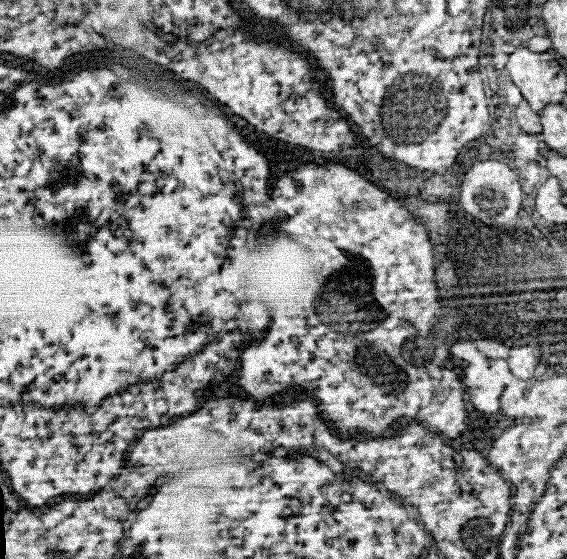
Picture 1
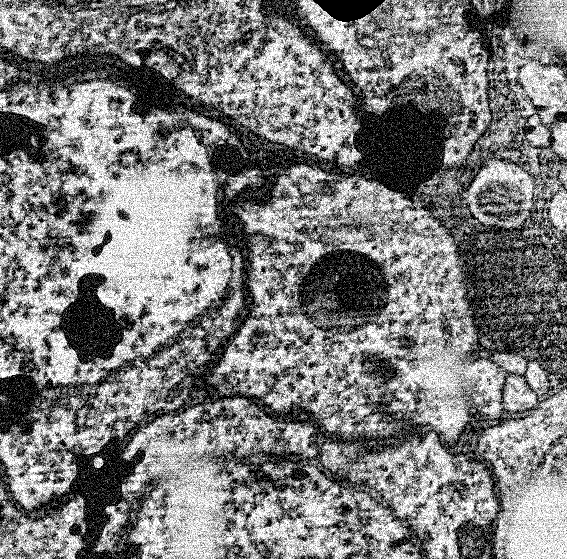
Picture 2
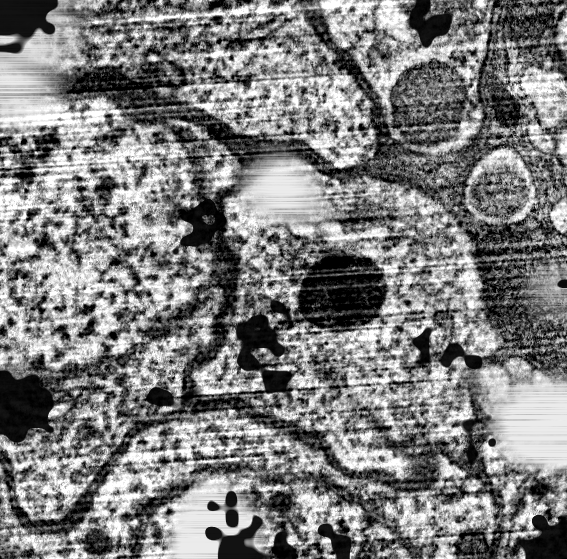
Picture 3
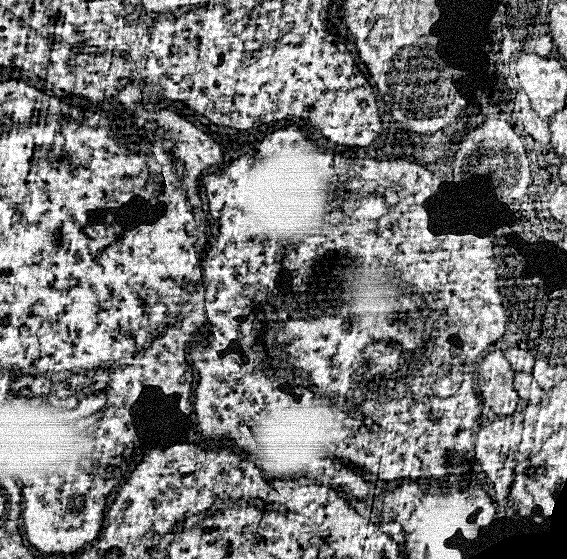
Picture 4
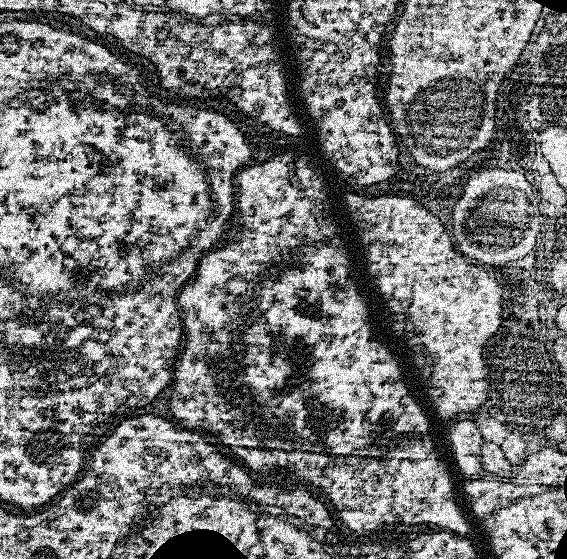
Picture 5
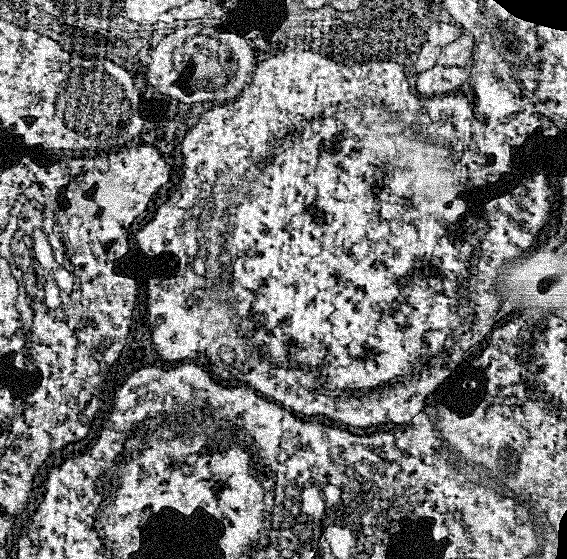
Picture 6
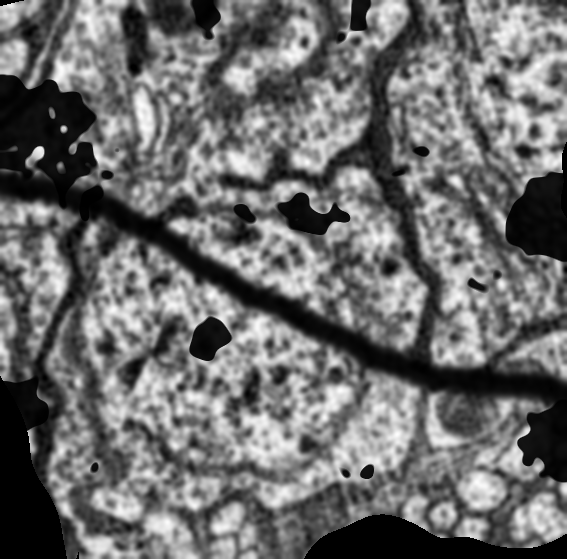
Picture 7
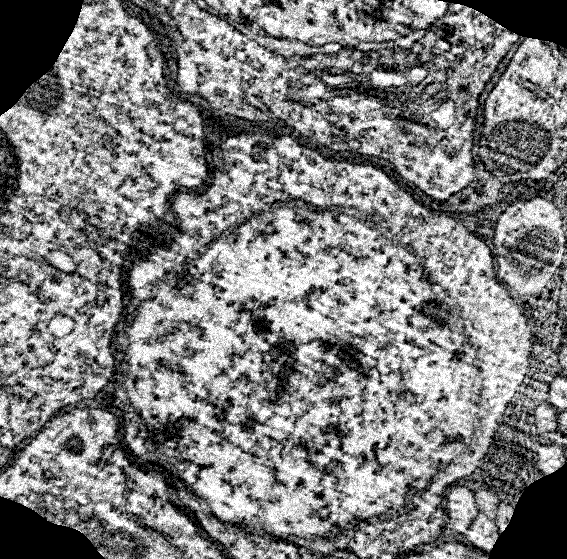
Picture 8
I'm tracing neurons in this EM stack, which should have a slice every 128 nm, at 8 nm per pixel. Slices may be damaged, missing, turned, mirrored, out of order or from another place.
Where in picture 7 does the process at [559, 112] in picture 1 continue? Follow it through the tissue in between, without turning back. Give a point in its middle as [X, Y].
[479, 493]

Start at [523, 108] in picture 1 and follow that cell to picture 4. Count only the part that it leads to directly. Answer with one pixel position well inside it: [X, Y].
[537, 128]

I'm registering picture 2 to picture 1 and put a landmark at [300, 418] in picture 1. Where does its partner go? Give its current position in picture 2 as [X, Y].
[290, 410]

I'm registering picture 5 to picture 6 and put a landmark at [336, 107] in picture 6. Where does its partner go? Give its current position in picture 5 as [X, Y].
[445, 348]

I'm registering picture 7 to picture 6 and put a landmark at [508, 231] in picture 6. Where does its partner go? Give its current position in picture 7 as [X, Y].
[92, 434]

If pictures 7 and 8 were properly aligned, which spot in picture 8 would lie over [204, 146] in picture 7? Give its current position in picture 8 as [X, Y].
[110, 231]

